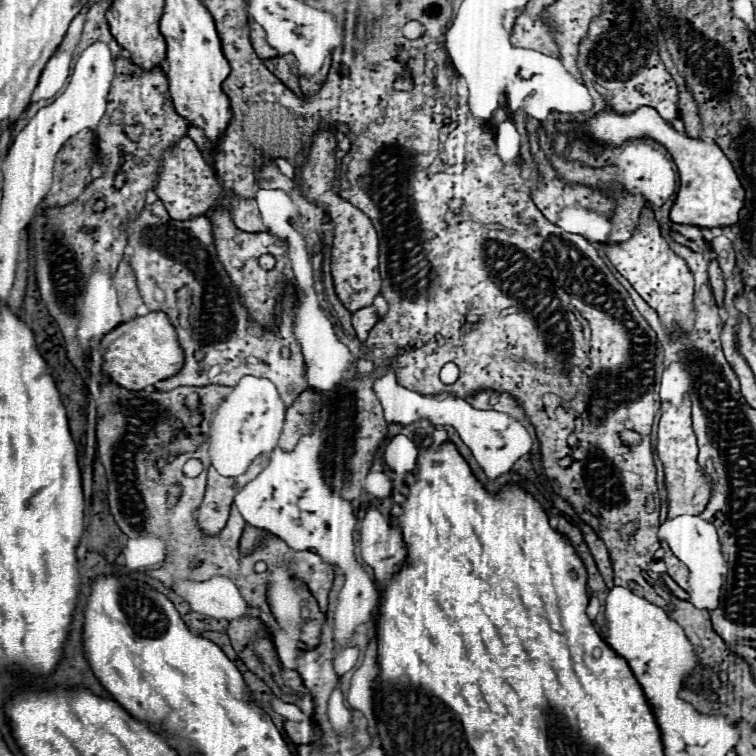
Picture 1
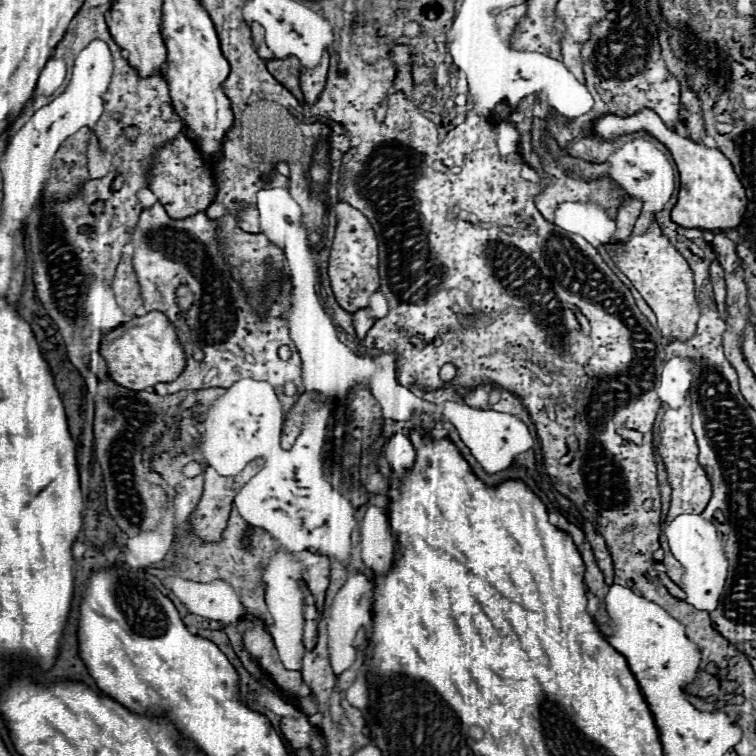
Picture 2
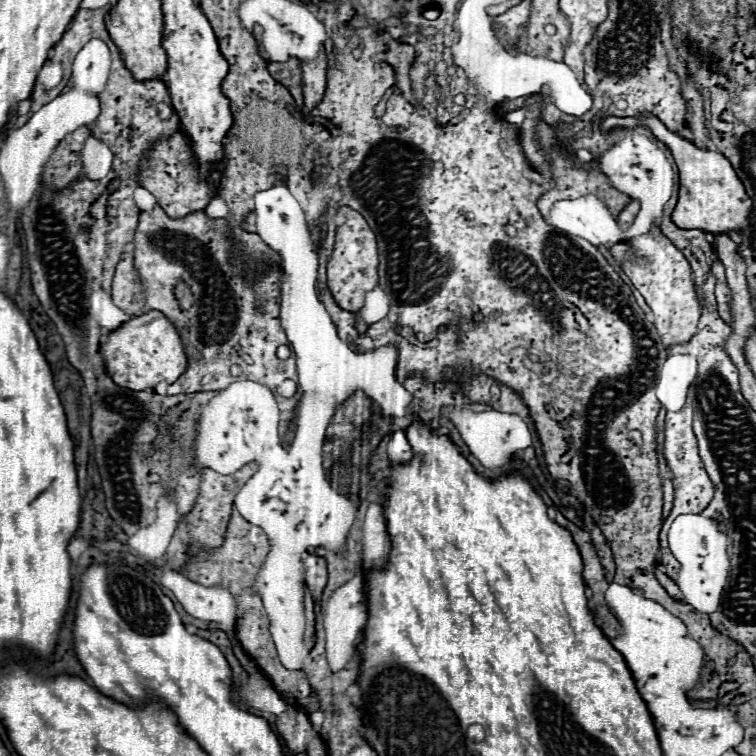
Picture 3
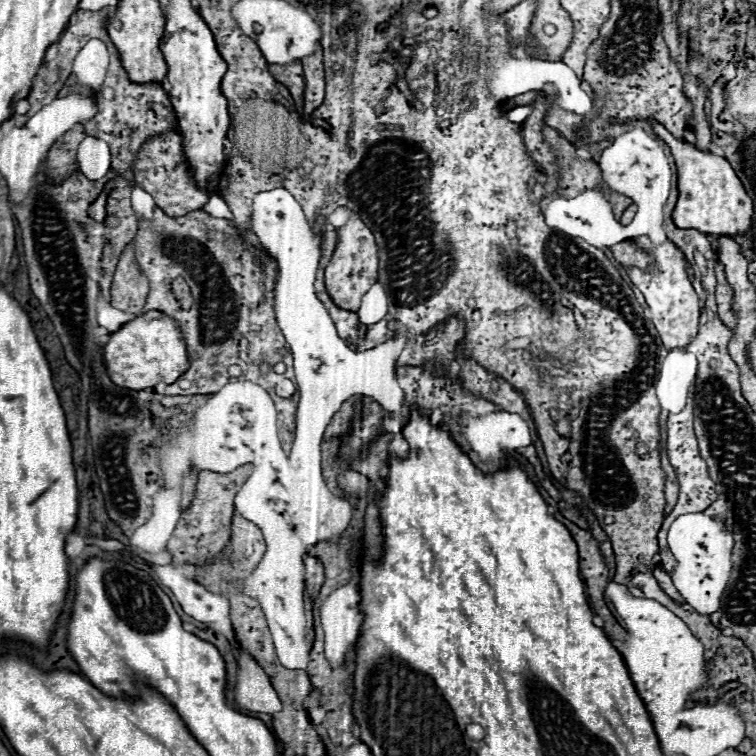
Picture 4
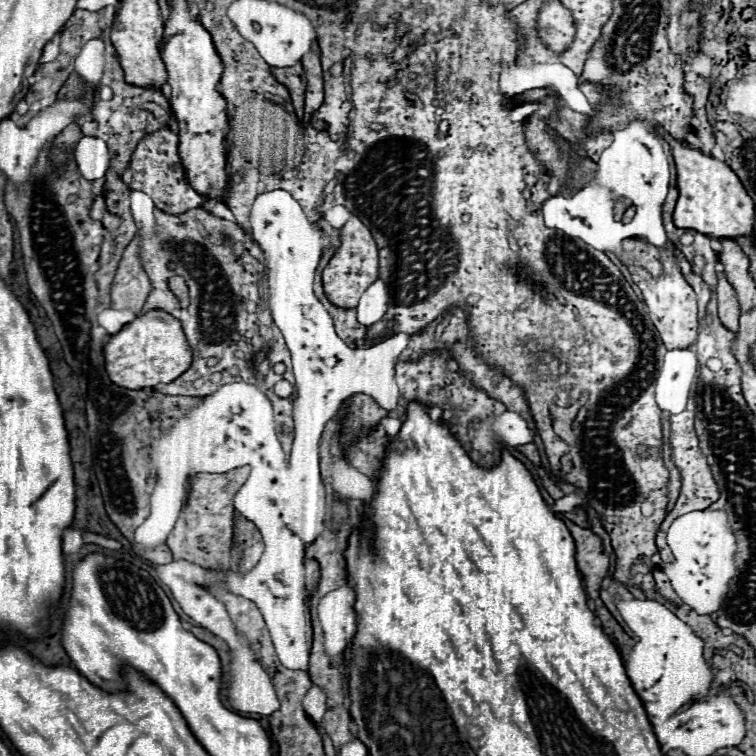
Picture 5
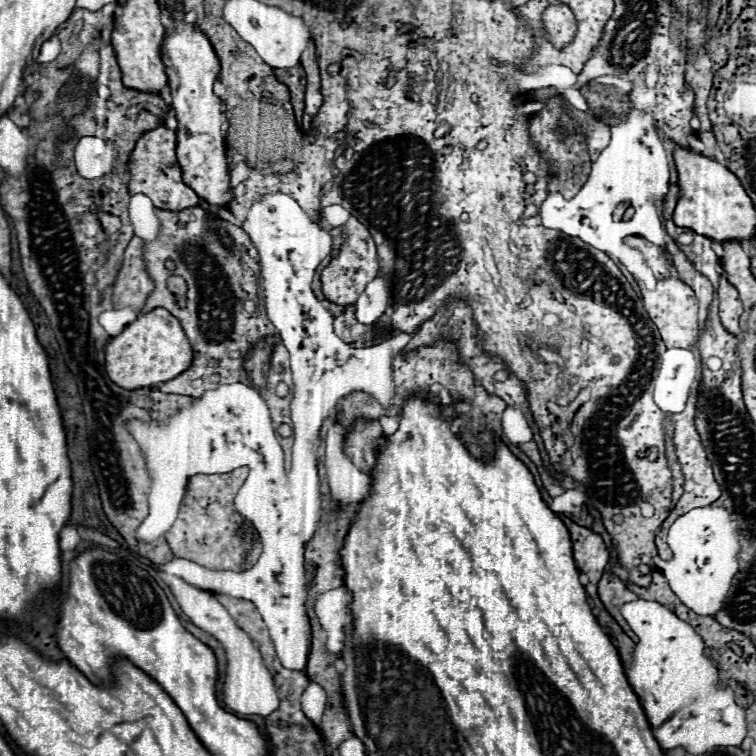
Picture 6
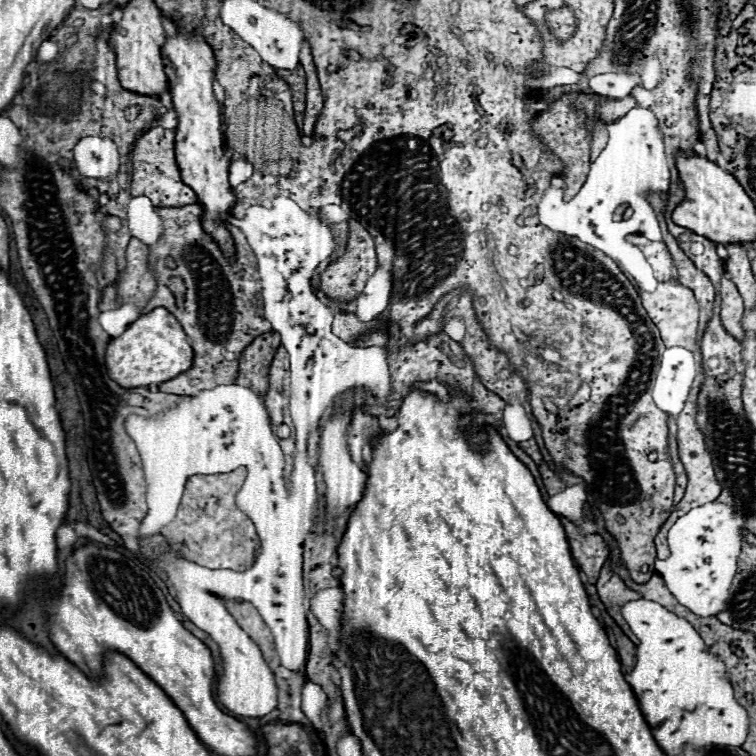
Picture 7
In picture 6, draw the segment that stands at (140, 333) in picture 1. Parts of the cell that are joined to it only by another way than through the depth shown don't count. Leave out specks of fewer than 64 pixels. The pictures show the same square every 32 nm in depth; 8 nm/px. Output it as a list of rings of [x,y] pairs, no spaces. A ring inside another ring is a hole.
[[[156,308],[138,316],[106,344],[106,372],[110,380],[122,388],[146,388],[160,382],[170,382],[186,372],[190,364],[190,342],[186,340],[180,322],[164,308]]]

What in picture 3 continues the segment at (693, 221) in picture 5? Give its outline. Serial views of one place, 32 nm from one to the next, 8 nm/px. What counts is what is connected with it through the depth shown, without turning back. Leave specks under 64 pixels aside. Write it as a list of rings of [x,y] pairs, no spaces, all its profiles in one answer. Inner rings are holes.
[[[640,114],[640,116],[628,116],[628,118],[616,118],[608,116],[600,122],[602,132],[612,132],[616,128],[638,128],[638,124],[646,124],[646,128],[652,130],[652,134],[664,142],[680,170],[680,194],[678,194],[678,204],[672,212],[672,222],[680,228],[696,228],[712,234],[722,234],[722,232],[732,232],[748,226],[748,212],[752,200],[746,196],[746,190],[732,170],[732,164],[716,150],[708,148],[698,148],[690,140],[670,132],[654,114]]]

